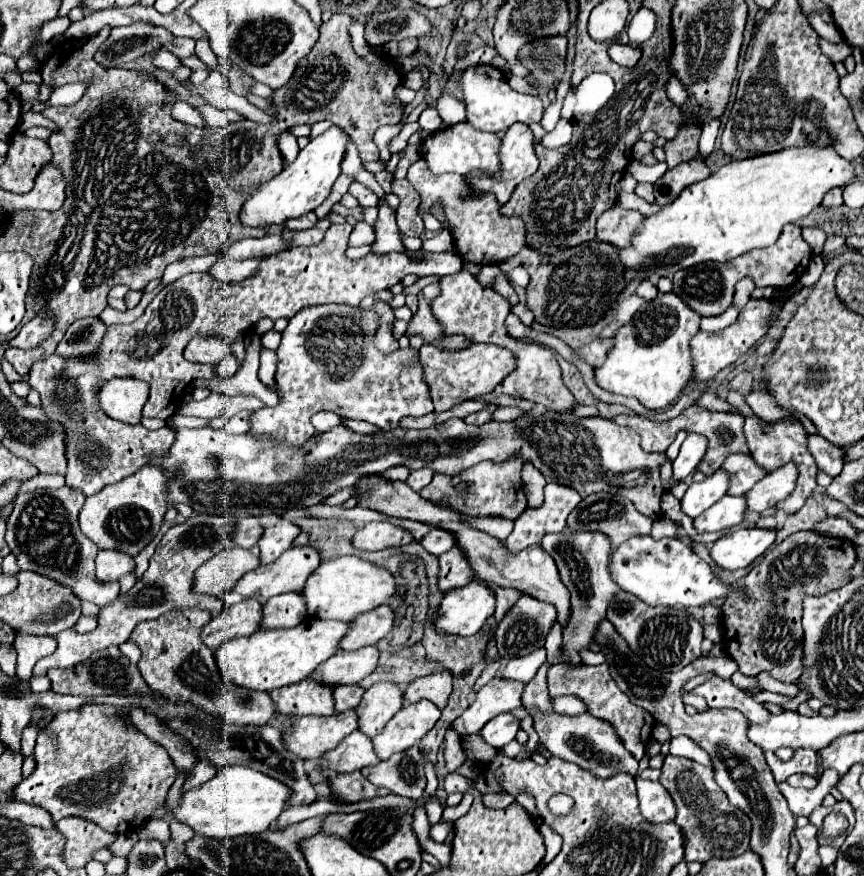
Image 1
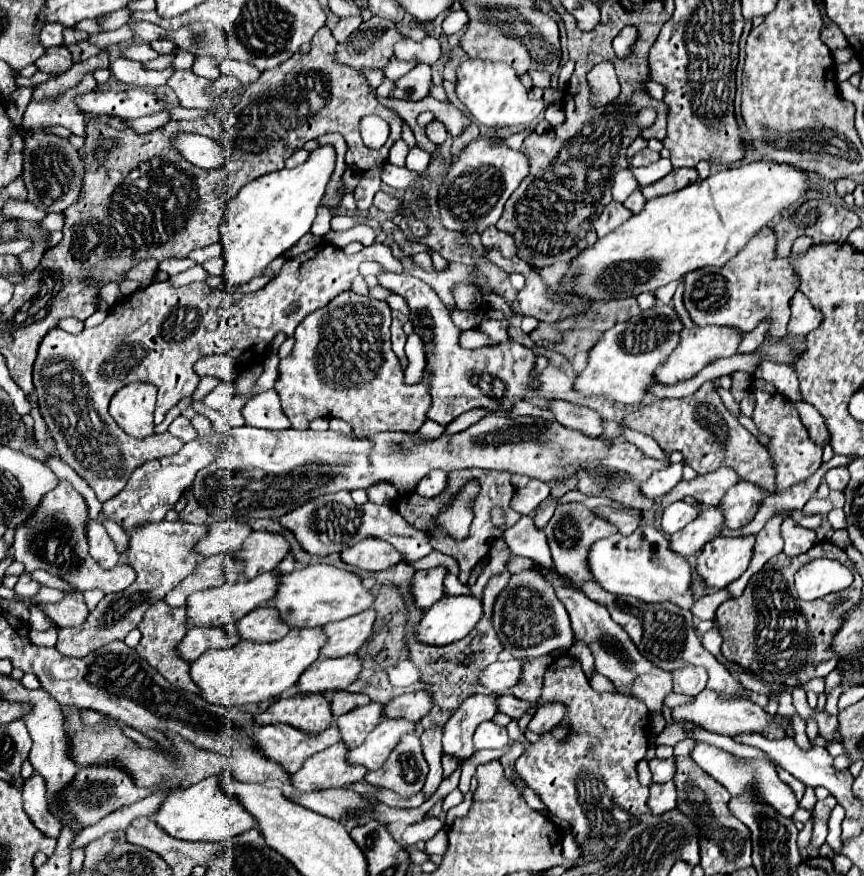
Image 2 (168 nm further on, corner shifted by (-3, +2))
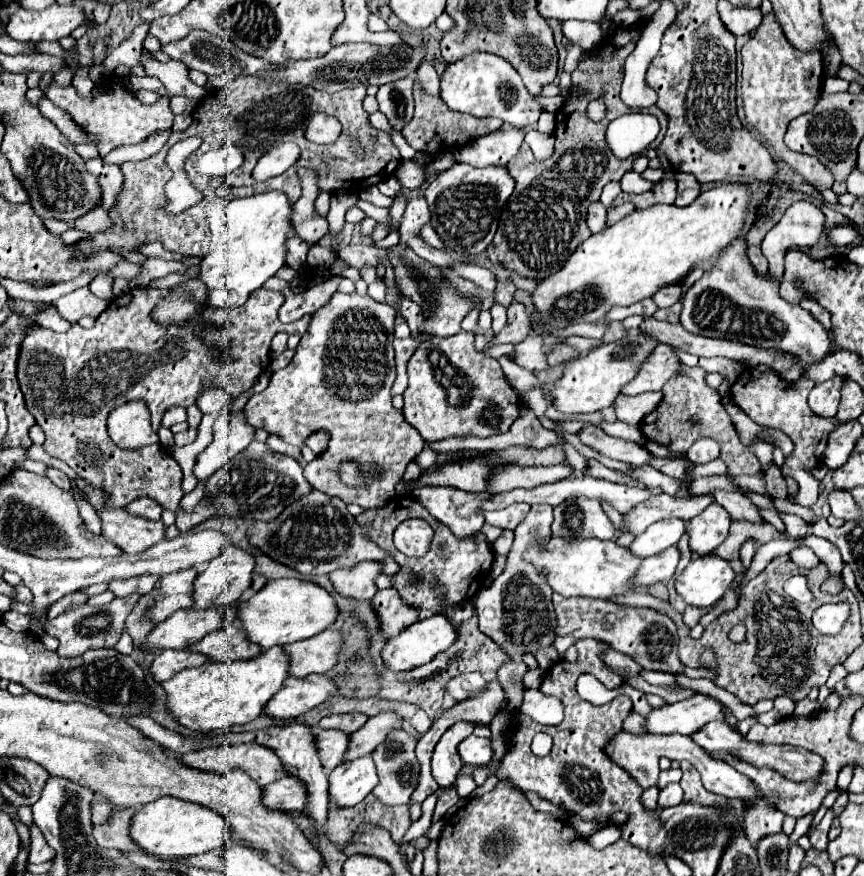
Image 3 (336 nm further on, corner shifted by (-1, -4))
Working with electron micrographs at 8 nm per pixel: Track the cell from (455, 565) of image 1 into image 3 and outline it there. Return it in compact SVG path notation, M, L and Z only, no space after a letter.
M377 590L371 598L371 608L381 624L383 636L393 638L399 632L403 632L407 626L417 622L417 610L411 606L405 606L397 590Z

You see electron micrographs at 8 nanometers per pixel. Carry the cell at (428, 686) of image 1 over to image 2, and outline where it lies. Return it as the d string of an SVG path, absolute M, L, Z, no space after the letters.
M417 690L411 694L401 694L385 704L387 718L407 718L407 720L421 720L433 708L431 690Z

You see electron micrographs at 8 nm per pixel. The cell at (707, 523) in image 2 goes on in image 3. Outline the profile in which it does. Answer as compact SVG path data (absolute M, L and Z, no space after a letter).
M677 546L667 548L665 552L659 552L657 556L645 558L641 562L641 568L637 570L637 576L633 576L633 584L639 588L649 588L659 582L669 582L675 574L679 562L679 550Z

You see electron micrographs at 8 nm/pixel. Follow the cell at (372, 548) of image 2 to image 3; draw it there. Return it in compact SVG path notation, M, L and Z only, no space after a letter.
M359 562L347 570L335 570L329 574L329 580L337 594L355 600L369 600L377 588L375 578L381 574L381 566L377 562Z

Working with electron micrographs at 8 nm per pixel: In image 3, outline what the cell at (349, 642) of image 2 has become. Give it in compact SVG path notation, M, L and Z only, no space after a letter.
M325 630L297 644L285 644L289 654L289 676L305 678L309 674L325 674L337 662L343 634L339 630Z

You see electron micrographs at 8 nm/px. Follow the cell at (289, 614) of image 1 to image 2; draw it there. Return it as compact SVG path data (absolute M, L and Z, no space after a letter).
M261 606L251 610L251 614L235 622L233 628L241 638L257 640L257 642L279 640L291 630L291 626L287 626L287 622L279 618L279 612L273 610L273 606Z

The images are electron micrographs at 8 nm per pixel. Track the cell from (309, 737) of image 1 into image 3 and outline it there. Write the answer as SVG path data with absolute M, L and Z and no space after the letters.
M237 744L237 746L215 746L215 748L201 748L183 754L181 764L189 768L197 768L203 772L215 772L215 774L229 774L231 770L243 770L247 772L261 788L273 780L279 780L281 776L287 776L287 772L281 768L281 762L277 760L275 752L259 746L259 744Z

